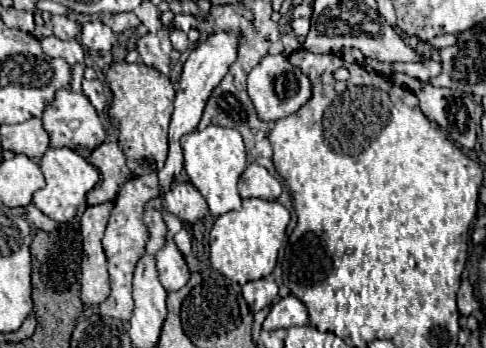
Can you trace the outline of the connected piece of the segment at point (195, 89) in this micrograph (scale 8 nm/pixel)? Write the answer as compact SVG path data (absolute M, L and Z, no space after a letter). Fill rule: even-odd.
M198 24L198 30L202 32L202 40L200 40L198 48L194 48L190 52L190 56L186 60L186 66L182 68L182 76L180 76L178 90L176 90L174 114L172 114L172 122L170 122L168 160L166 160L164 168L158 172L162 190L168 190L172 180L176 180L176 176L182 172L182 166L184 166L184 154L182 154L182 144L180 144L182 136L196 130L212 90L220 84L220 80L226 76L226 72L230 70L230 66L236 62L236 56L238 56L238 46L240 46L240 34L238 32L212 32L212 34L206 34L202 30L202 24Z

